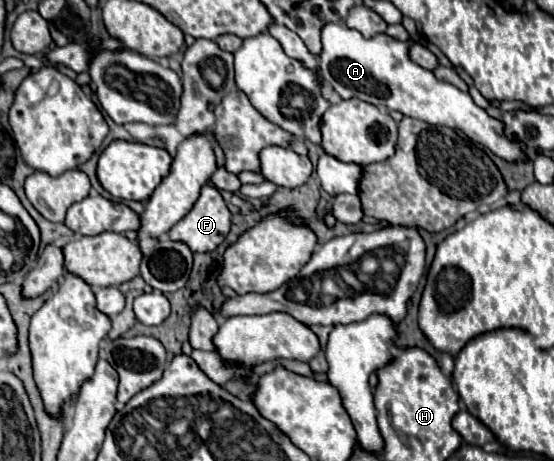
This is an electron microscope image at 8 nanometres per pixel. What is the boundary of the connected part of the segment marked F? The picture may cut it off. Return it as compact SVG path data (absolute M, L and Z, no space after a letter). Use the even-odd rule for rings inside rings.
M204 186L192 210L168 232L172 240L182 240L192 252L212 252L230 232L230 210L218 188Z

